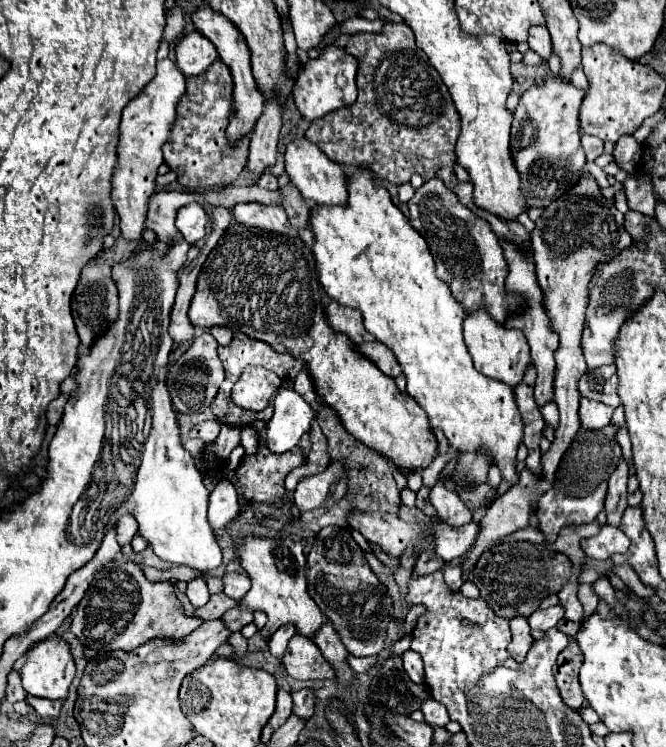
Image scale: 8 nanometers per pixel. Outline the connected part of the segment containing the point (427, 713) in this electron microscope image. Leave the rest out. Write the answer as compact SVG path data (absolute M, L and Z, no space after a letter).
M428 699L422 703L422 713L424 713L424 719L428 725L440 725L444 727L450 719L448 719L448 711L444 709L442 703L434 701L434 699Z

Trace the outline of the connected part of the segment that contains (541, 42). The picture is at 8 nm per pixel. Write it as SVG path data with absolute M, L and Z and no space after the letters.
M536 25L530 29L530 37L528 37L528 45L532 51L536 51L538 55L542 55L544 59L548 59L552 55L552 41L550 41L550 33L546 27Z

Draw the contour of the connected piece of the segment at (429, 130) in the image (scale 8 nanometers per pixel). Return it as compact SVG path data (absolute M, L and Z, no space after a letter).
M386 23L380 33L352 35L344 49L358 59L358 99L348 107L312 121L306 137L332 161L352 167L364 165L394 185L408 183L414 173L422 175L424 181L440 177L462 205L490 223L500 239L518 245L522 253L530 253L530 233L518 221L502 221L478 209L472 201L474 187L470 181L460 183L454 177L454 145L460 133L460 117L438 71L432 69L426 53L416 47L412 29L406 23Z

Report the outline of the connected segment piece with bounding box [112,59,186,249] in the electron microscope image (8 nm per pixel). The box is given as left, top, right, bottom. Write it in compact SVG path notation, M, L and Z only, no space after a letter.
M160 61L154 81L146 85L142 95L138 95L122 111L120 123L120 143L118 143L118 163L112 177L112 201L120 217L122 235L130 241L138 241L138 249L144 249L142 229L146 221L146 201L156 187L156 171L164 163L162 145L170 137L170 129L176 117L176 103L186 91L186 77L180 73L174 61Z

